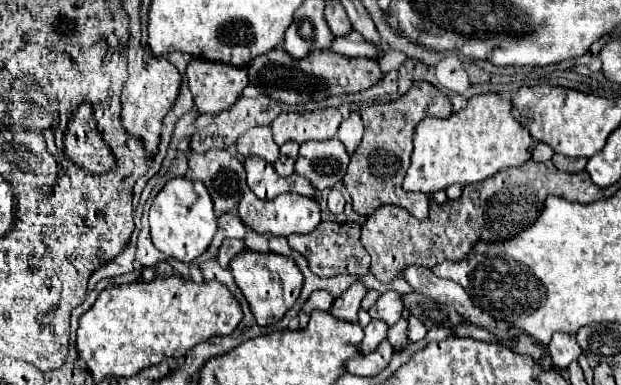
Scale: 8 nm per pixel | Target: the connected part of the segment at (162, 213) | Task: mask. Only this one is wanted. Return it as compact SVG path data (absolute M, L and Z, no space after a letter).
M185 177L169 179L167 185L155 195L149 209L149 223L153 245L161 253L183 263L191 263L193 259L197 259L209 247L217 231L217 217L207 187L199 181L191 181Z

